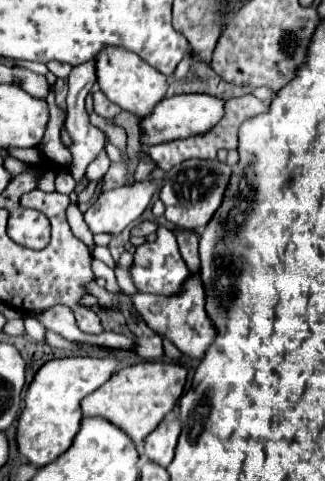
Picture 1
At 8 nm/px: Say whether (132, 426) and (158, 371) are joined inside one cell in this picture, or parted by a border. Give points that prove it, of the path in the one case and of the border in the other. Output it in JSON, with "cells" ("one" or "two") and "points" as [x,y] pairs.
{"cells":"one","points":[[136,402]]}

